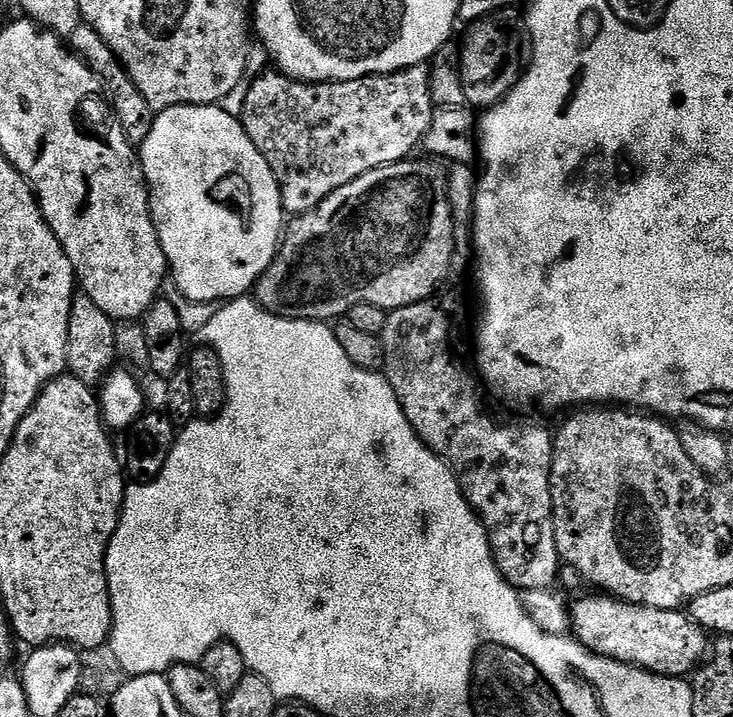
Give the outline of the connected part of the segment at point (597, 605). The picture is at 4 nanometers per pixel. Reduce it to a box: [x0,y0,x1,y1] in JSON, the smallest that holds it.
[570,594,710,677]

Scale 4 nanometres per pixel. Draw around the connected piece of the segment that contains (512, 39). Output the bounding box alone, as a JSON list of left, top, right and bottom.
[460,7,526,110]

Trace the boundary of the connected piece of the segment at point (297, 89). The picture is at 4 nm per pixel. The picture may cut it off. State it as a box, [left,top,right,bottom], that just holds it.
[242,63,434,214]

